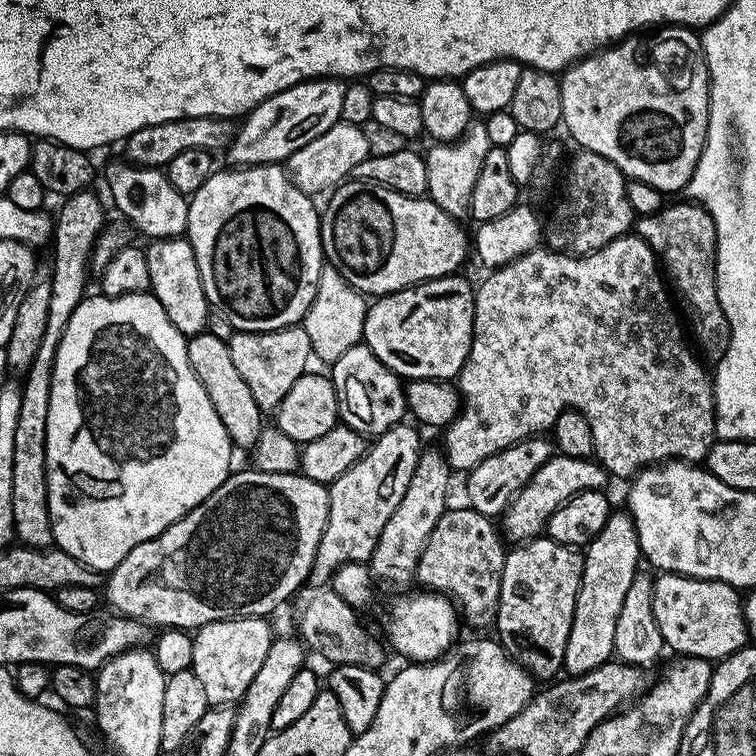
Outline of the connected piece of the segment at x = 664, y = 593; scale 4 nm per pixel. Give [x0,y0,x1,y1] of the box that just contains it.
[652,574,749,662]

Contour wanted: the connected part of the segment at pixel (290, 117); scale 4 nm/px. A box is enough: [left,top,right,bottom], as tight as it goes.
[226,78,346,166]

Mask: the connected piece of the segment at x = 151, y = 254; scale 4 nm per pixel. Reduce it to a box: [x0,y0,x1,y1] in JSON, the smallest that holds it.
[147,239,210,338]

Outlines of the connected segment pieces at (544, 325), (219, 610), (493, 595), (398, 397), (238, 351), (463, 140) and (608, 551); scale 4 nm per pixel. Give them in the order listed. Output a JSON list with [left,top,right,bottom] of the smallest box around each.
[[442,234,718,478],[102,471,330,630],[414,506,506,628],[330,342,408,438],[228,326,313,414],[426,122,492,218],[563,510,642,676]]

